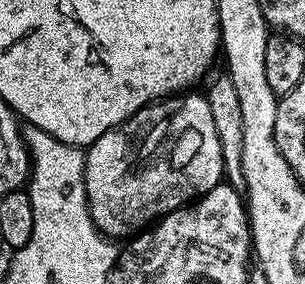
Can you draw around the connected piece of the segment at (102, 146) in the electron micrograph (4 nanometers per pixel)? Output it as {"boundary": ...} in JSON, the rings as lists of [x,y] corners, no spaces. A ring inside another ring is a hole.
{"boundary":[[[185,91],[179,95],[169,95],[152,104],[142,107],[130,119],[126,119],[116,129],[106,131],[93,145],[87,146],[84,154],[84,186],[86,187],[86,199],[88,210],[92,216],[92,222],[98,226],[101,233],[109,239],[116,237],[131,238],[133,235],[149,228],[150,223],[165,217],[167,213],[173,213],[175,209],[182,209],[198,197],[205,197],[215,185],[225,180],[224,164],[222,163],[222,147],[218,147],[218,135],[214,131],[214,119],[210,116],[210,103],[203,92]]]}

